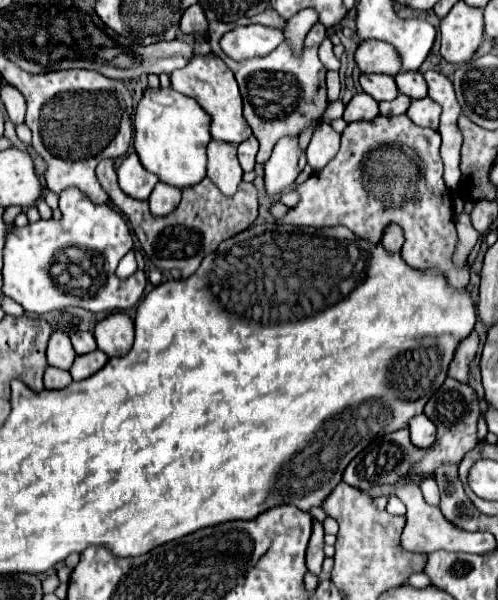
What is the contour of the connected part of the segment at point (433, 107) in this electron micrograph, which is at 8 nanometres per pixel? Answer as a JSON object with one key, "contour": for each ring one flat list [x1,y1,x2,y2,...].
{"contour":[[431,98,413,100,411,106,409,106,409,110,407,110,407,116,417,126,427,126,427,128,433,128,433,130,439,128,439,114,441,114,441,108]]}

